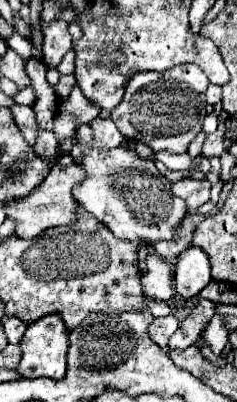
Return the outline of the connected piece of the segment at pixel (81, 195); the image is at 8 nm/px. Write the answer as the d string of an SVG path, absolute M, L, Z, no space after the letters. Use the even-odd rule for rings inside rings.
M88 124L78 126L75 135L77 144L84 155L81 165L85 170L85 176L87 176L73 190L75 200L89 214L93 214L97 220L101 220L103 224L107 224L111 228L111 232L117 238L121 238L121 240L143 240L145 244L153 244L153 242L159 242L159 240L171 240L173 238L173 226L179 224L185 218L187 208L185 208L185 202L171 192L171 182L165 176L159 174L159 170L155 168L155 164L147 162L147 160L139 158L137 154L133 154L129 150L123 150L123 148L111 148L109 152L93 150L93 133Z

